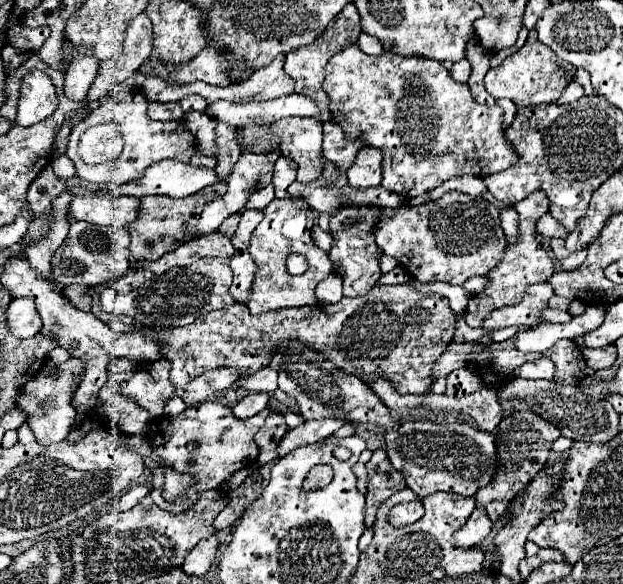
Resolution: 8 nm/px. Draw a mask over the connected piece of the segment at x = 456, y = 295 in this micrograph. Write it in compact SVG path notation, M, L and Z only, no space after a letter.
M410 278L410 282L416 284L416 288L422 292L422 294L440 294L440 296L446 296L450 300L450 308L454 312L464 312L466 310L466 304L470 300L470 292L462 286L448 286L448 284L442 284L442 282L436 282L436 284L422 284L414 278Z

